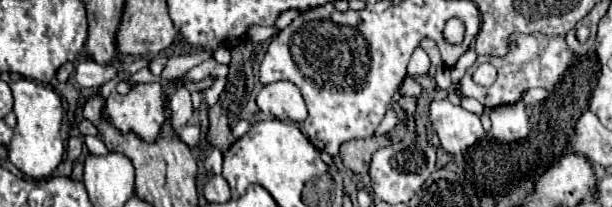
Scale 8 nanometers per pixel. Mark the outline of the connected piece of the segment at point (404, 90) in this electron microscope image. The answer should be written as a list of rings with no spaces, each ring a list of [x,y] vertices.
[[[407,76],[401,84],[401,94],[403,96],[419,96],[421,94],[421,84],[413,76]]]

